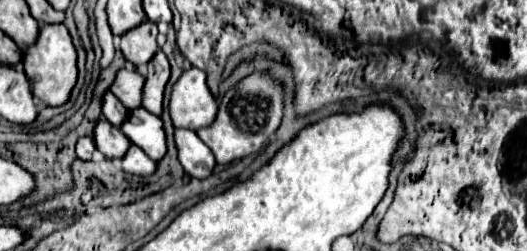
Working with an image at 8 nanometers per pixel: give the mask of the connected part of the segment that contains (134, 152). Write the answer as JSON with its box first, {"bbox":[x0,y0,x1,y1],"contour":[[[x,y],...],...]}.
{"bbox":[123,145,157,177],"contour":[[[131,145],[129,151],[125,153],[125,159],[123,159],[123,169],[127,173],[133,173],[133,175],[141,175],[141,177],[149,177],[157,171],[157,163],[153,159],[149,159],[145,155],[145,151],[141,151],[141,147],[137,145]]]}

